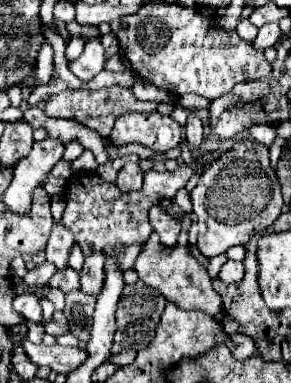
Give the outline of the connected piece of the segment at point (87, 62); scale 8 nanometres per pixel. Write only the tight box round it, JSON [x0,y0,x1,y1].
[68,39,104,81]

